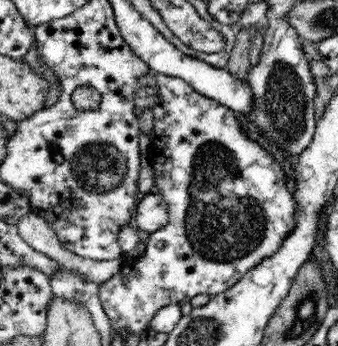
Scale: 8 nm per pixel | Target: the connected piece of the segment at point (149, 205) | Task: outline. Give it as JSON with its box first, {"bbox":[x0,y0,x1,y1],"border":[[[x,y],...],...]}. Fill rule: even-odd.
{"bbox":[133,192,168,234],"border":[[[153,192],[141,196],[133,216],[133,225],[136,229],[151,234],[164,227],[168,222],[167,203],[159,193]]]}

